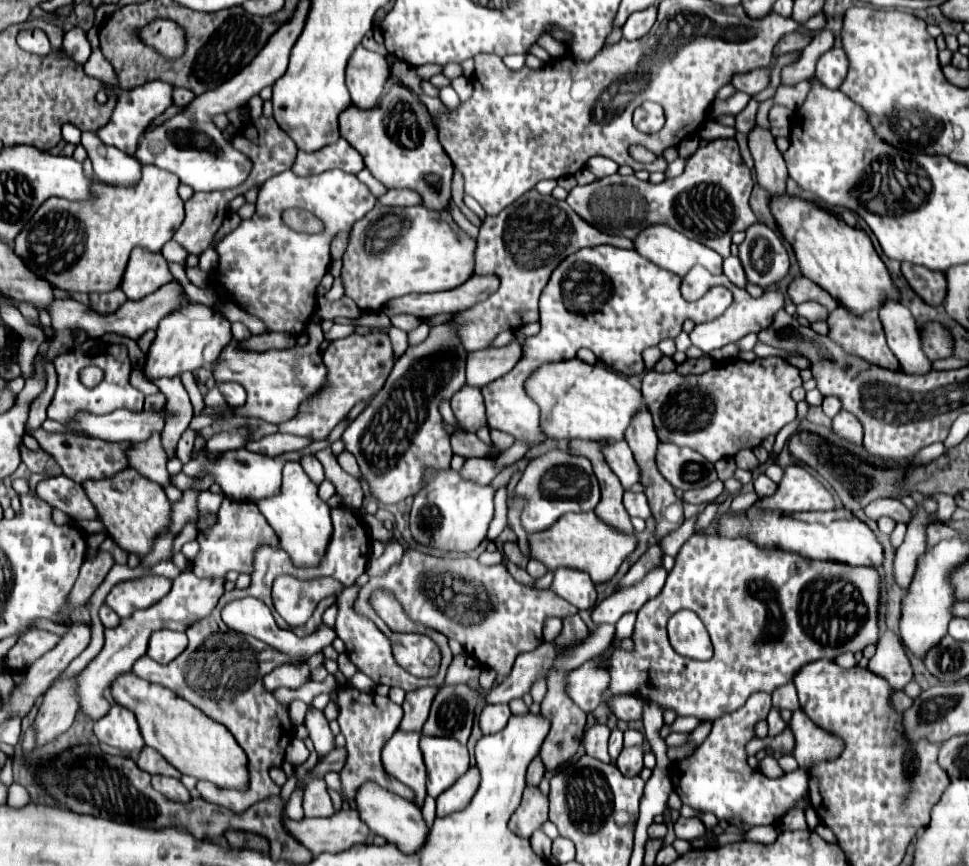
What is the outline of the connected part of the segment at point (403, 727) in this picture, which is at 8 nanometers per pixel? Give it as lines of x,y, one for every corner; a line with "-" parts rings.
422,687
418,691
410,691
406,693
404,699
404,719
400,723
400,731
422,731
424,721
428,719
428,711
430,711
430,703
436,695
436,687

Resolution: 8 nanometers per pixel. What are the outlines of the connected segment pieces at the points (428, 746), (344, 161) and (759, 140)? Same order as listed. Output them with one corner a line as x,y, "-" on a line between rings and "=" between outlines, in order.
422,735
420,751
428,771
428,795
434,799
468,771
468,749
456,739
=
340,139
340,141
326,145
324,149
314,151
314,153
298,151
296,163
292,167
292,171
300,177
318,175
328,169
342,169
346,173
356,175
358,171
364,169
364,161
362,161
360,153
346,139
=
754,125
754,129
748,133
748,145
754,157
758,183
768,189
768,195
784,193
788,171
770,129
762,129

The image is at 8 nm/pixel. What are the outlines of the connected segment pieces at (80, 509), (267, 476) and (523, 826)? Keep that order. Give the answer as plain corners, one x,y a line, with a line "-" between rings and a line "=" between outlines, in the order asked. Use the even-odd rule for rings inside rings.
64,475
40,481
36,487
36,493
50,507
64,511
74,521
98,519
94,505
90,503
86,493
82,491
82,485
74,483
72,479
68,479
=
236,449
236,451
224,453
216,463
210,463
204,457
204,453
200,453
198,459
190,461
190,463
186,463
182,467
182,473
196,475
198,471
208,471
210,475
216,477
216,483
222,487
222,491
226,493
226,497
236,499
236,501
252,501
252,503
256,503
260,499
268,499
268,497
280,493
284,461
286,461
284,455
268,457
268,455
262,455
262,453
248,451
248,449
=
526,787
520,807
510,817
508,829
520,837
530,837
548,819
548,797
538,787

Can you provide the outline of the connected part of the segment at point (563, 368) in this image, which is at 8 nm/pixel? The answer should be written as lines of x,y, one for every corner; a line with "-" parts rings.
578,357
540,365
524,383
526,395
540,407
540,427
546,439
618,441
630,419
642,409
642,393
622,375
602,365
582,363

